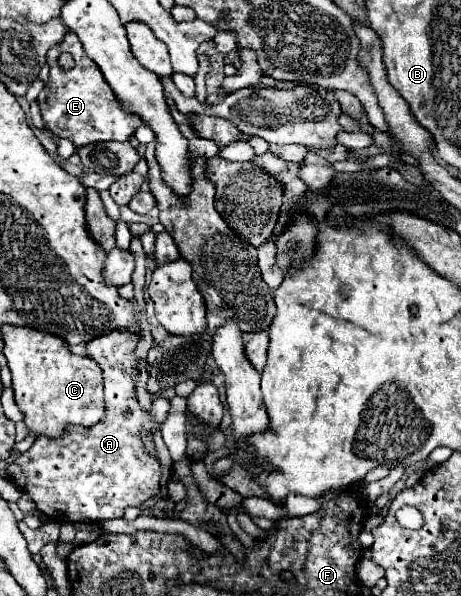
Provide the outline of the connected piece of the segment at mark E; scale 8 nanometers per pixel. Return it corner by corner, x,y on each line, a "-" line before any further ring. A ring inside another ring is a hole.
67,33
67,37
49,49
47,63
51,67
49,81
45,89
39,93
37,103
47,127
63,139
73,141
75,145
87,145
97,141
129,141
135,135
135,129
143,125
141,117
123,109
121,101
111,93
101,69
85,55
81,41
75,33
-
67,51
75,59
75,67
69,73
63,73
57,65
57,57

